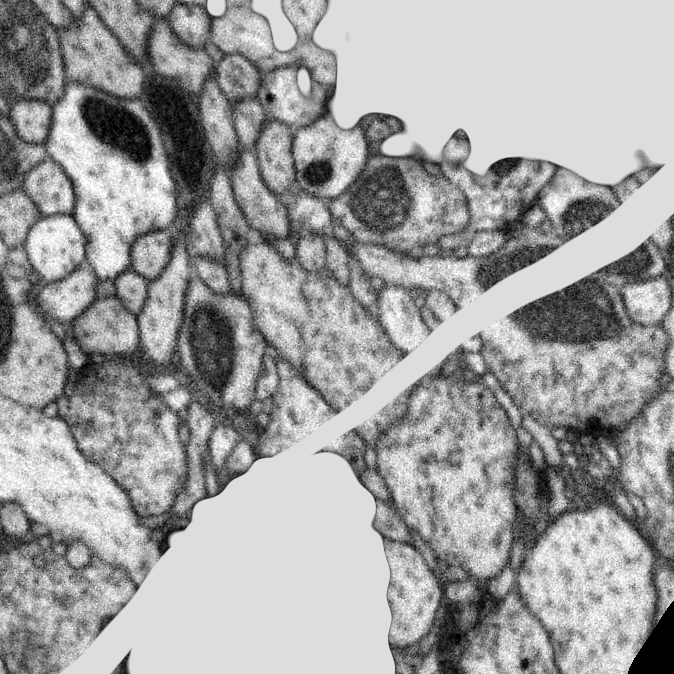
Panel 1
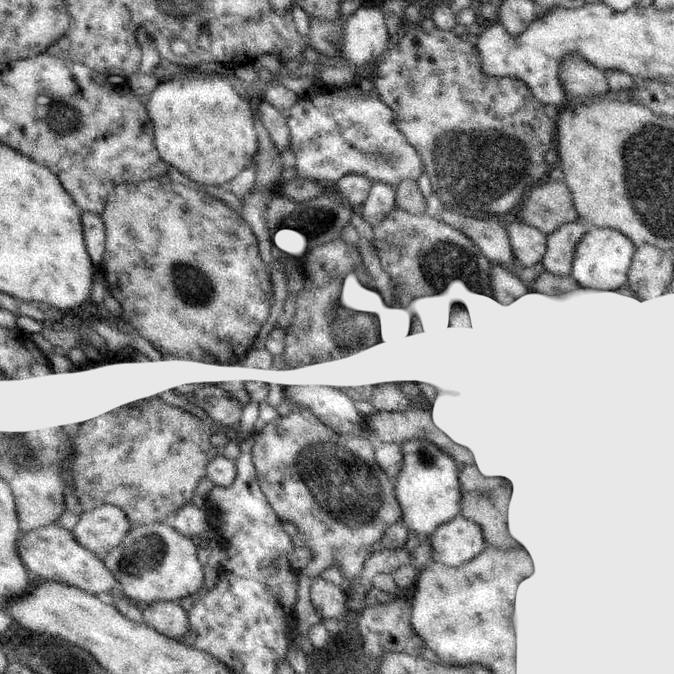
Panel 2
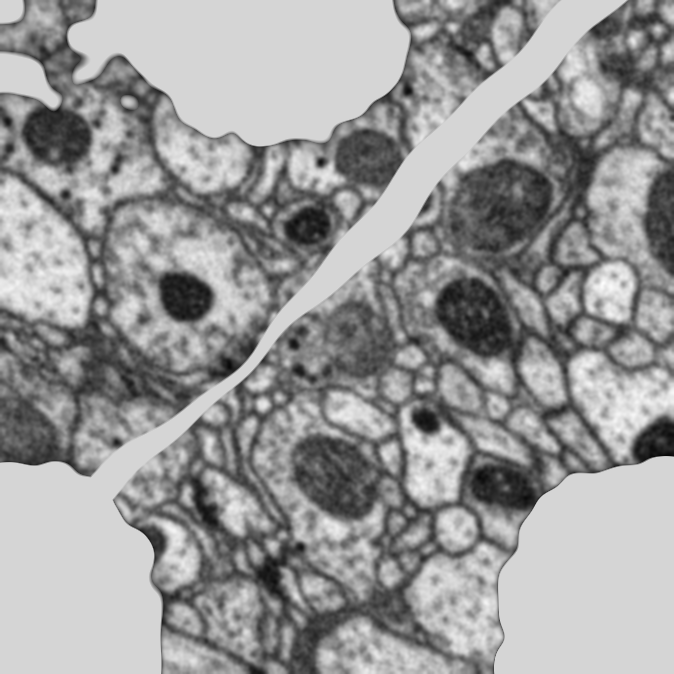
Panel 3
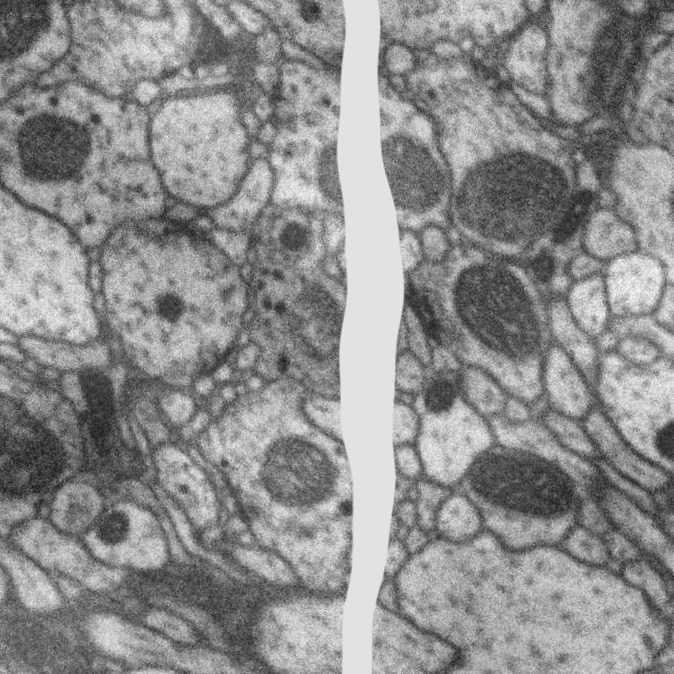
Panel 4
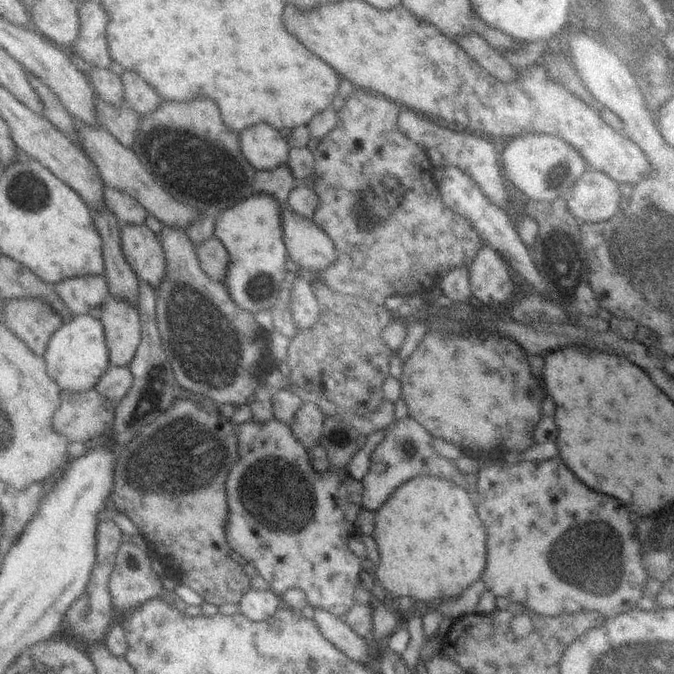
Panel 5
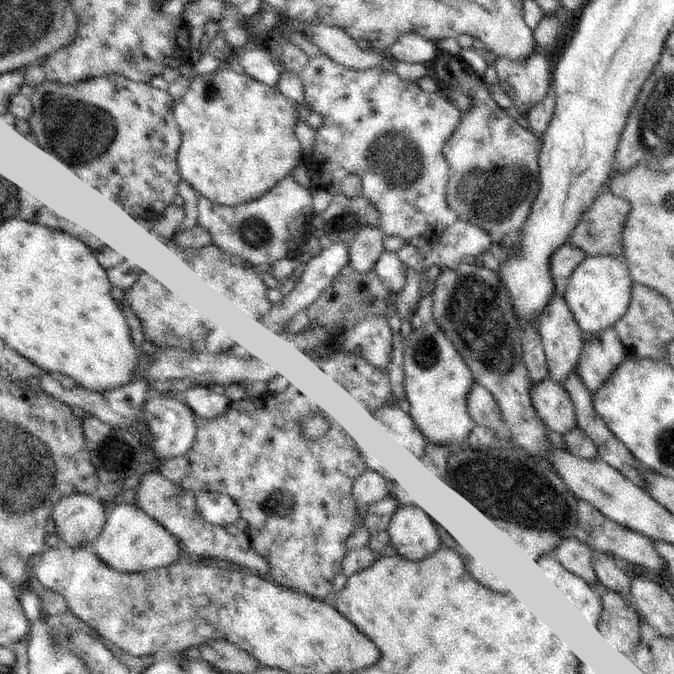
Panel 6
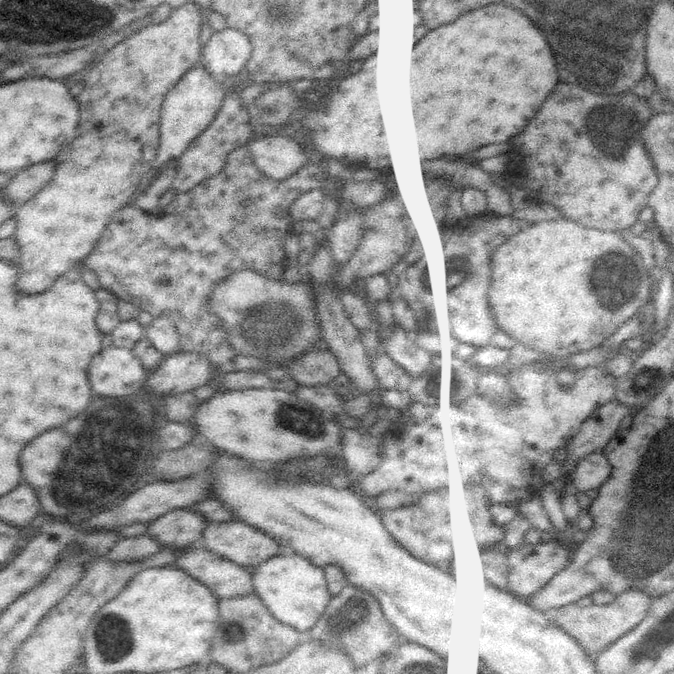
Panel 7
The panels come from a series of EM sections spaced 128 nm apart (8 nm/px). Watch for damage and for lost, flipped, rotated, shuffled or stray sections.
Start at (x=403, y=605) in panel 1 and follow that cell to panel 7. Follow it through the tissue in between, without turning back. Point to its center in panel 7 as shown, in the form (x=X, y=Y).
(x=563, y=290)

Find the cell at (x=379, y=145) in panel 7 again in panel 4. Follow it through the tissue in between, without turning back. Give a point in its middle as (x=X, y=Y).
(x=28, y=273)

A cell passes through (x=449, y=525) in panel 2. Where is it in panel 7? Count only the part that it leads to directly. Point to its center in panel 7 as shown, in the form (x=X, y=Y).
(x=114, y=372)

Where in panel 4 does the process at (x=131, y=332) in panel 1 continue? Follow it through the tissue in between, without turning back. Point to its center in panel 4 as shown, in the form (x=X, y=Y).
(x=608, y=235)

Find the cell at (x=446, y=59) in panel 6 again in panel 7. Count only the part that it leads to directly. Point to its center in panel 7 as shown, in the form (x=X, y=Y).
(x=436, y=527)

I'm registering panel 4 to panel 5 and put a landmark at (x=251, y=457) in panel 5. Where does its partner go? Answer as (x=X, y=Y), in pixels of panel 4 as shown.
(x=434, y=208)

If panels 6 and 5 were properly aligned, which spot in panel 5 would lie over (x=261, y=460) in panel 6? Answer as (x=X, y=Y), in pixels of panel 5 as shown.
(x=414, y=235)

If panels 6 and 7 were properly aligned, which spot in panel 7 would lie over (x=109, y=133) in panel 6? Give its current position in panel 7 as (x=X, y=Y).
(x=605, y=156)

